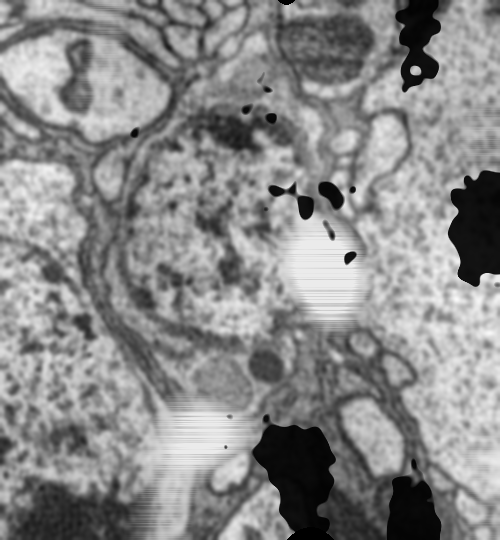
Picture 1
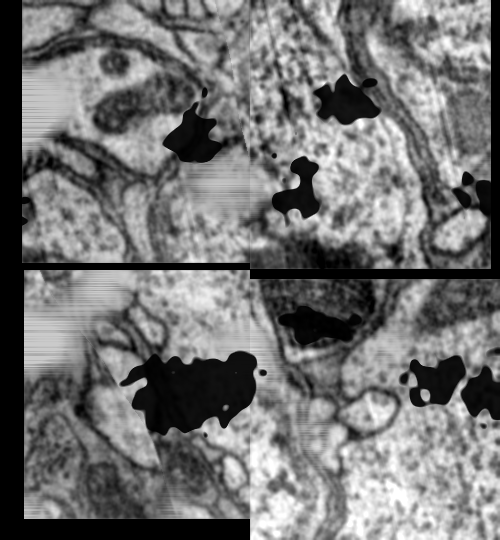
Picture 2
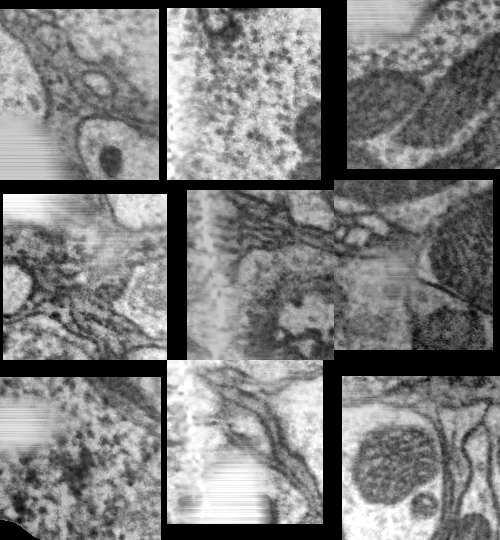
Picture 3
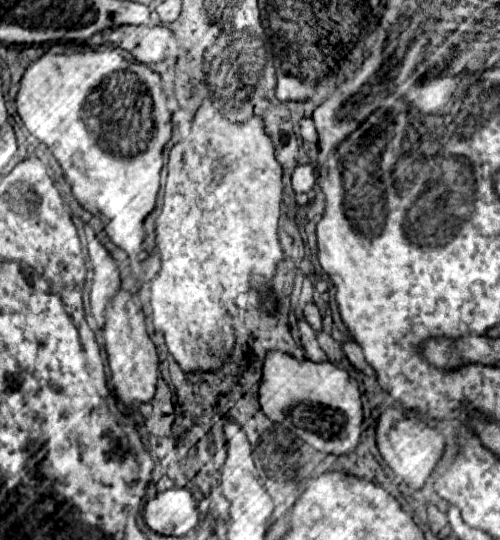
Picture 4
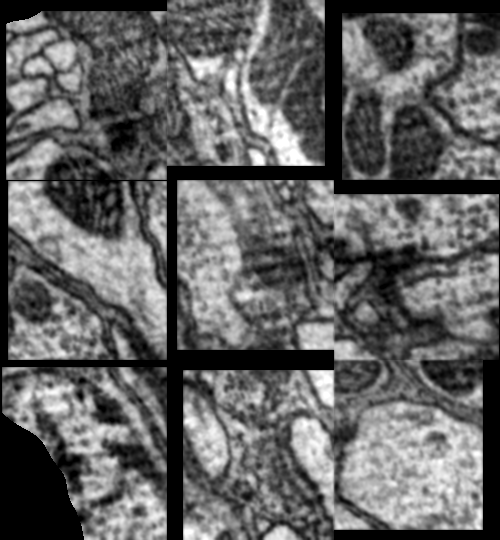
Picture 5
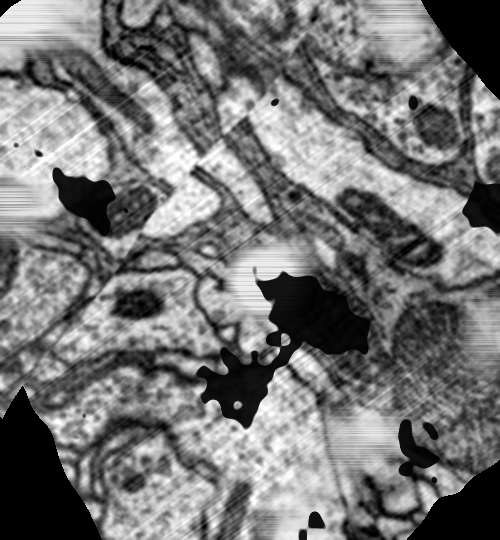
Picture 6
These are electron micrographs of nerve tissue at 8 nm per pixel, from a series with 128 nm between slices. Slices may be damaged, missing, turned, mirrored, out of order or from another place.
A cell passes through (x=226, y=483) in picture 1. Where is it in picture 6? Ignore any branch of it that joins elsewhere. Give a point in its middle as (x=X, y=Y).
(x=137, y=9)

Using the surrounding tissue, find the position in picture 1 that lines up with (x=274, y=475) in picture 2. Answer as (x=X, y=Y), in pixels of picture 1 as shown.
(x=282, y=215)

